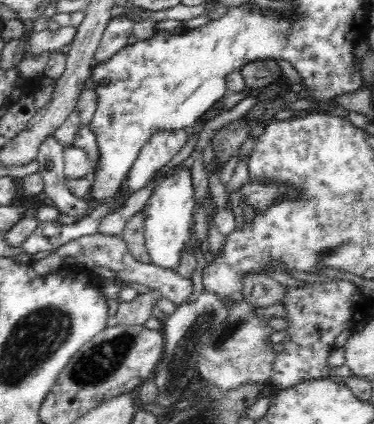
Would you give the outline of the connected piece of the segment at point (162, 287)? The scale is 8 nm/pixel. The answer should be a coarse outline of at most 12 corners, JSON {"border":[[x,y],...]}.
{"border":[[95,233],[54,246],[79,268],[107,267],[121,281],[153,289],[177,306],[191,279],[128,251],[121,234]]}

